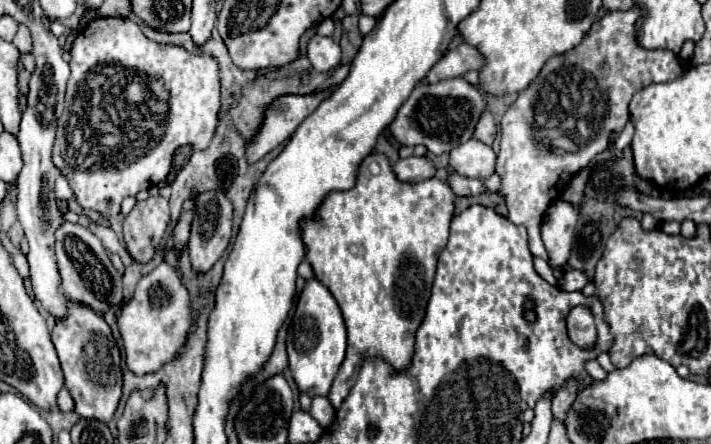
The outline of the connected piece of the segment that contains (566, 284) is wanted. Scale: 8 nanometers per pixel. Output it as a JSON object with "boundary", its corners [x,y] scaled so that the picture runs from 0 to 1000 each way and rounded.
{"boundary":[[[802,608],[802,613],[796,613],[796,622],[785,635],[785,644],[793,653],[793,658],[813,658],[813,653],[819,653],[821,644],[824,644],[824,622],[819,617],[819,613],[813,613],[813,608]]]}

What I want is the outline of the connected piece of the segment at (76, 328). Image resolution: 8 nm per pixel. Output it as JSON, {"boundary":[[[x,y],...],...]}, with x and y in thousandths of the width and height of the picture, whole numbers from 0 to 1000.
{"boundary":[[[96,685],[96,712],[87,725],[79,725],[73,743],[73,770],[79,779],[84,824],[90,838],[90,869],[104,896],[104,928],[124,946],[155,950],[166,901],[172,892],[172,833],[169,833],[169,788],[155,748],[155,734],[146,725],[146,712],[118,685]]]}

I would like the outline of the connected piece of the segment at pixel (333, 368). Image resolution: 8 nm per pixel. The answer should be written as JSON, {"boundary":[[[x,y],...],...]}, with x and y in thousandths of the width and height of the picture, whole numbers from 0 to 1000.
{"boundary":[[[444,626],[433,631],[419,671],[419,689],[405,743],[405,806],[419,878],[430,883],[436,896],[461,892],[467,856],[484,811],[484,788],[487,734],[470,667]]]}

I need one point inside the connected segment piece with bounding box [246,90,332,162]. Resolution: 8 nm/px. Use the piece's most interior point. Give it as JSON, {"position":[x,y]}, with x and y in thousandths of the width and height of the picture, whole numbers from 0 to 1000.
{"position":[398,261]}

